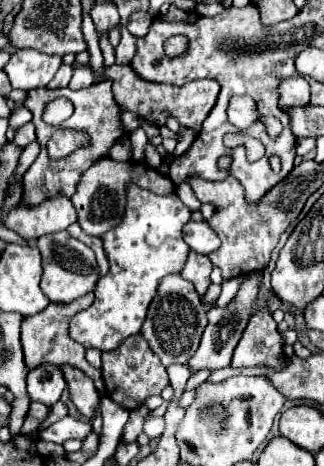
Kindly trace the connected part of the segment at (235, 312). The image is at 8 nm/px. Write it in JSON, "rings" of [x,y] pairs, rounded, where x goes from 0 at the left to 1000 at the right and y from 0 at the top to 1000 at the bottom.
{"rings":[[[775,584],[750,597],[725,639],[694,657],[694,661],[676,661],[676,657],[657,657],[645,670],[639,670],[639,700],[633,700],[633,712],[627,712],[627,725],[620,725],[620,738],[602,755],[602,764],[583,773],[583,794],[590,803],[608,803],[614,794],[639,790],[639,794],[670,794],[670,790],[694,790],[713,781],[713,764],[719,764],[719,751],[731,742],[731,734],[744,730],[744,717],[756,708],[756,700],[769,695],[769,682],[781,678],[781,661],[793,652],[793,627],[799,627],[799,609],[806,609],[806,588],[799,584]]]}

